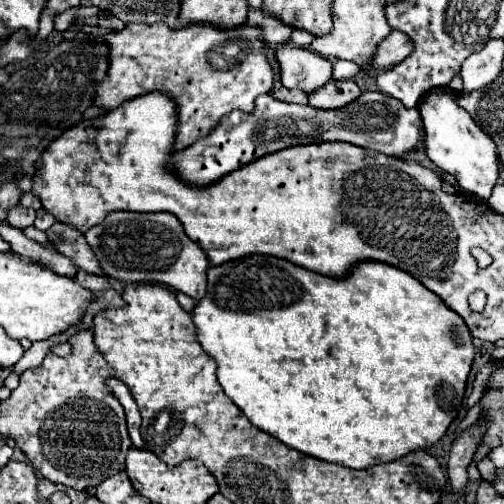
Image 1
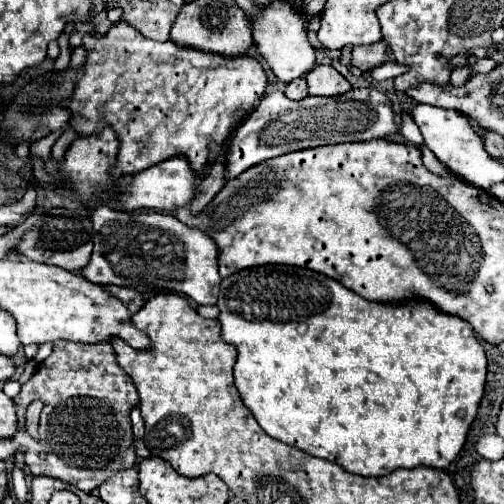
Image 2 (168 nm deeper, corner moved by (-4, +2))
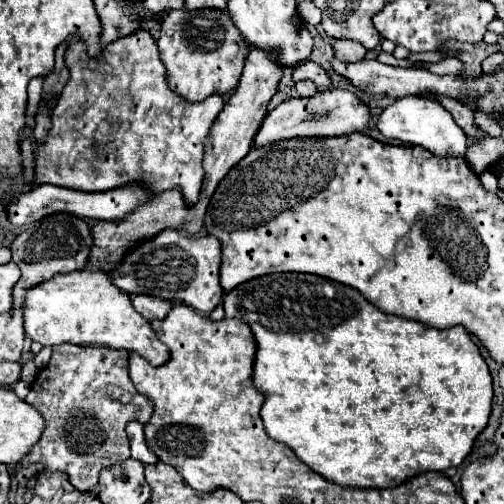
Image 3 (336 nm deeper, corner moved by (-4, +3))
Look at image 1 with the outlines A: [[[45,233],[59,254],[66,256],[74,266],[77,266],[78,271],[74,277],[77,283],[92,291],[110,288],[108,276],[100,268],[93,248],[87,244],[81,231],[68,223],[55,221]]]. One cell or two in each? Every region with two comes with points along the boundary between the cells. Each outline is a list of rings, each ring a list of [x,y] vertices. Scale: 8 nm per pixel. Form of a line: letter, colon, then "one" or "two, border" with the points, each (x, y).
A: two, border (78, 269), (92, 274), (105, 276)

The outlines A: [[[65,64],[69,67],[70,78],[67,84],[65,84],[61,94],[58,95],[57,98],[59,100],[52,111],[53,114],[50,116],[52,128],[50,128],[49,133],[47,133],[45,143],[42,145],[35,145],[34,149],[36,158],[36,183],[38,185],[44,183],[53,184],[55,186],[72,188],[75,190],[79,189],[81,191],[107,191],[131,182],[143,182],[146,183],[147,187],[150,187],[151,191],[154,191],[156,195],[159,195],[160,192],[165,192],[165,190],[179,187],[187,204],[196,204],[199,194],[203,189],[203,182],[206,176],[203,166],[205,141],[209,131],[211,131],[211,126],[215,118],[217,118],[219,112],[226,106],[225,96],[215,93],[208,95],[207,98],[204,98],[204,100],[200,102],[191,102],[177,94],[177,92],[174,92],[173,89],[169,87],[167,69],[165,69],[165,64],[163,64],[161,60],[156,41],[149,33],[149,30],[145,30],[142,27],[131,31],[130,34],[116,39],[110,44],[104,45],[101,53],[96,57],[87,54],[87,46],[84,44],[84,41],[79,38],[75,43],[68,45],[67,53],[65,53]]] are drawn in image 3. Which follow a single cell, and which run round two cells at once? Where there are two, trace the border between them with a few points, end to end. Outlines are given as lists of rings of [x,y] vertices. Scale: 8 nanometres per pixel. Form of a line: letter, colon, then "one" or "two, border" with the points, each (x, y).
A: one

